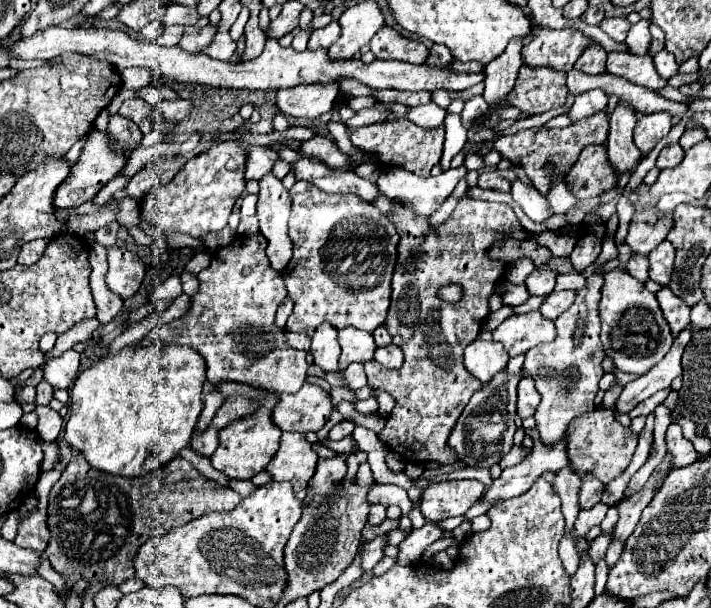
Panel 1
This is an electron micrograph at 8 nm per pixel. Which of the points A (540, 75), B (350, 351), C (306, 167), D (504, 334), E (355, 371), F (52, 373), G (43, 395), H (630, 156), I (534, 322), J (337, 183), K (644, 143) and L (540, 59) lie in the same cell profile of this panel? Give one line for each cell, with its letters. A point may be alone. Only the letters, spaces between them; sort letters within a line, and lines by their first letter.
A
B
C J
D I
E
F
G
H
K
L

